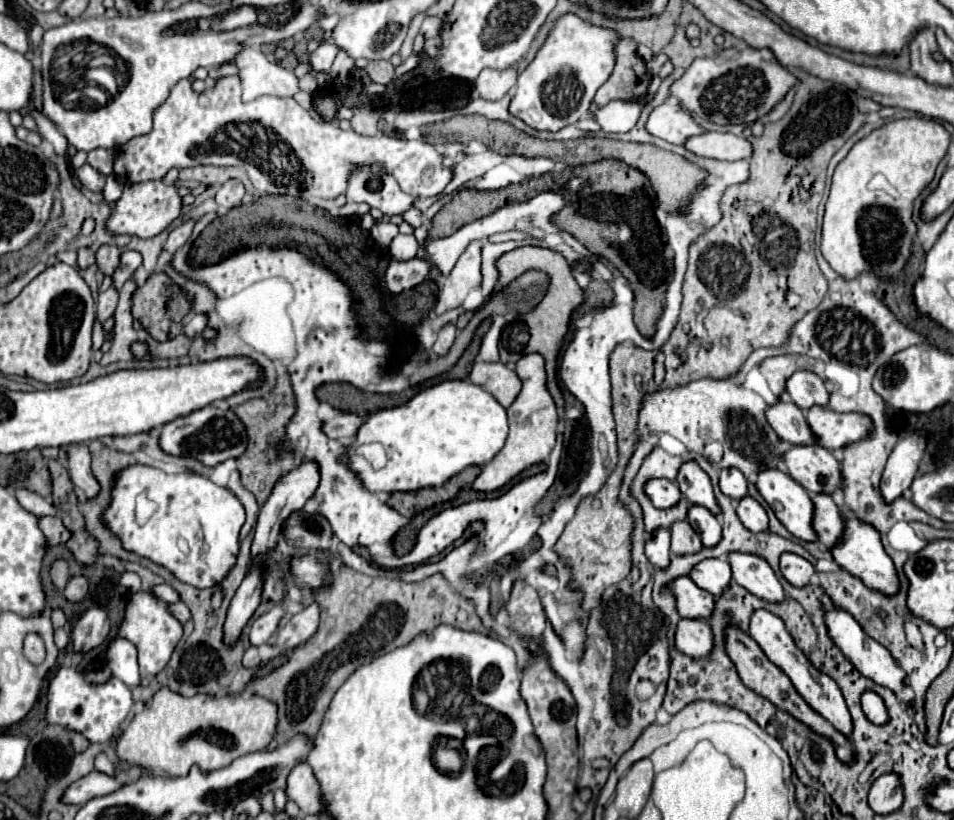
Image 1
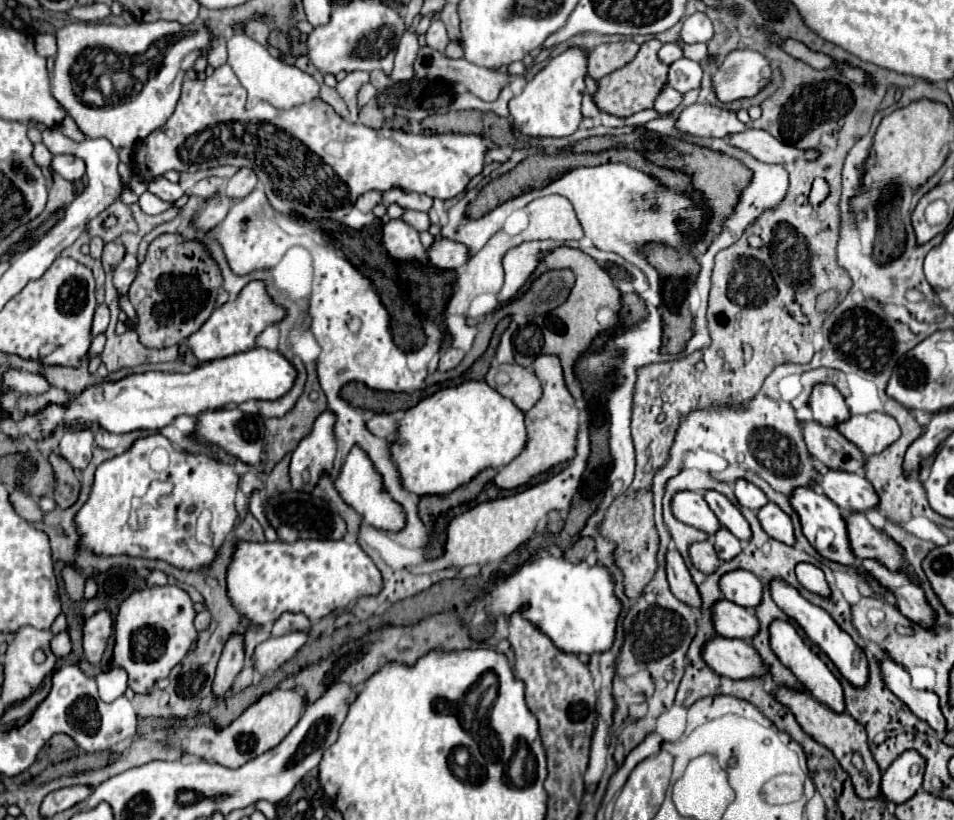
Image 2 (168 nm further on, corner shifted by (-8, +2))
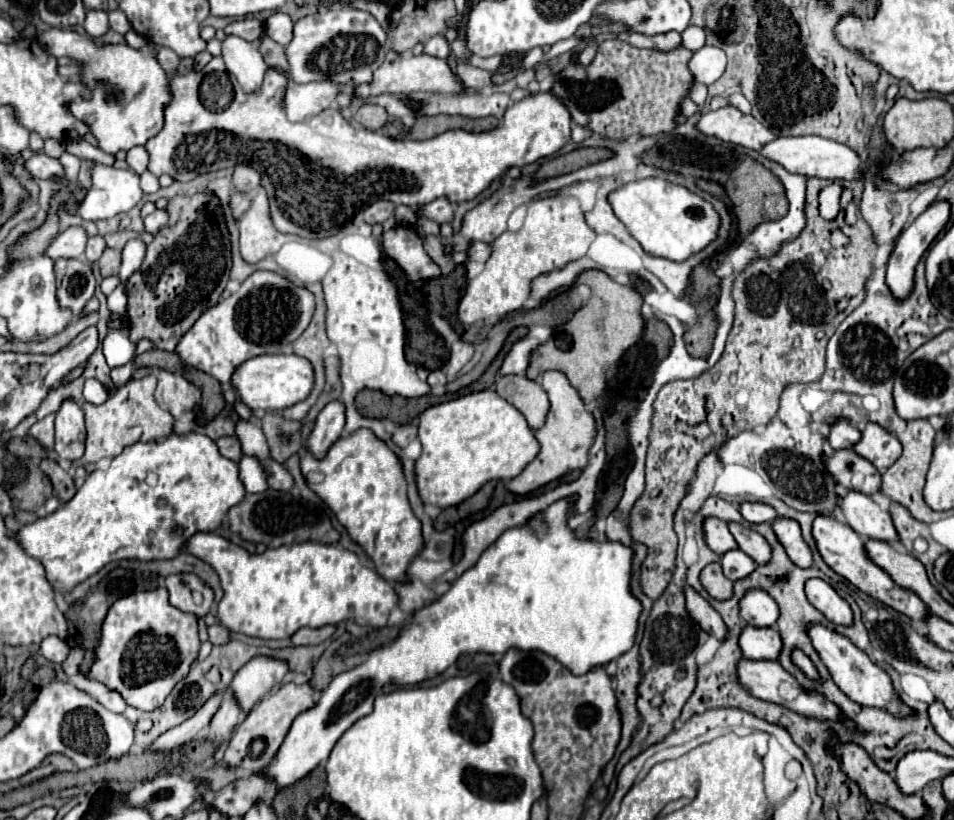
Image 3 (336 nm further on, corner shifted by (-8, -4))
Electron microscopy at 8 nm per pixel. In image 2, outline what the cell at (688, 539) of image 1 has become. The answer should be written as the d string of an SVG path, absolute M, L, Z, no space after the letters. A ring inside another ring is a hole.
M703 540L703 542L693 542L689 546L689 558L693 562L693 566L701 572L713 572L719 564L717 560L717 554L715 554L715 548L709 540Z

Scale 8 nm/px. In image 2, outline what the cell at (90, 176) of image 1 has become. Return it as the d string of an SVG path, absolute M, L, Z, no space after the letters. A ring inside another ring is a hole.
M71 154L55 156L51 166L57 174L61 174L65 180L71 180L71 182L81 180L85 176L85 162L77 156L71 156Z

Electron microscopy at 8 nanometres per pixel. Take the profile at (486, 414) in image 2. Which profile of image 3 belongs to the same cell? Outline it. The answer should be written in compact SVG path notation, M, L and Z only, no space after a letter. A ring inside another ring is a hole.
M495 390L473 392L437 406L419 416L423 454L415 464L417 488L425 504L457 506L489 480L511 480L539 454L539 442L525 416Z

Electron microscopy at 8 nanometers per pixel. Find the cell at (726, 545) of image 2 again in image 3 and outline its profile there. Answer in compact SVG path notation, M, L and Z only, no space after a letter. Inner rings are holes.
M731 550L729 554L725 554L721 558L721 566L723 574L733 582L747 578L755 570L755 562L741 550Z

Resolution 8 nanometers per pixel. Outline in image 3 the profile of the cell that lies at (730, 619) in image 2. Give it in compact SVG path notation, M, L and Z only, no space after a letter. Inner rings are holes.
M745 626L739 638L743 656L749 660L777 660L783 650L783 640L777 628Z

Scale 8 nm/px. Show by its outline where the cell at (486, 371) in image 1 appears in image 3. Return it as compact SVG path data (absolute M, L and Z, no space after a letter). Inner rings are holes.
M525 376L497 378L495 390L527 418L531 430L539 430L545 424L545 416L549 412L549 400L547 392L537 382Z

